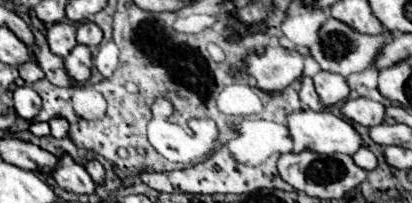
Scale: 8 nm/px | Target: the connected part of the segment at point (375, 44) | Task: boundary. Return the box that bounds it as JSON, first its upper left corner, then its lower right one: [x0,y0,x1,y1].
[311,18,393,76]

